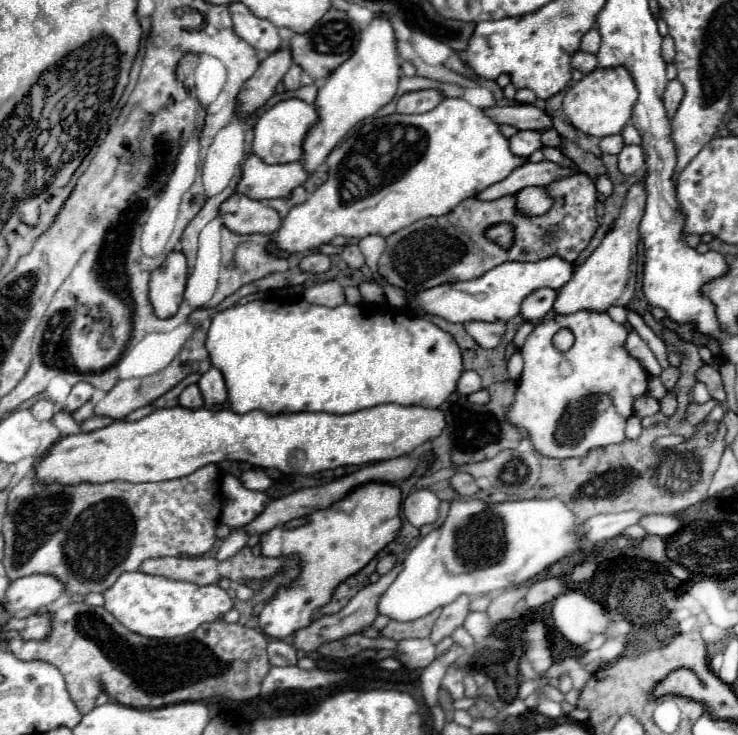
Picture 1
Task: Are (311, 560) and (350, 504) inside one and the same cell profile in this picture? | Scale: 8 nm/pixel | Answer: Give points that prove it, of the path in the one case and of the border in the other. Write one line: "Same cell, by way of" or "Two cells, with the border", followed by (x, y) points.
Same cell, by way of (334, 535), (331, 513)

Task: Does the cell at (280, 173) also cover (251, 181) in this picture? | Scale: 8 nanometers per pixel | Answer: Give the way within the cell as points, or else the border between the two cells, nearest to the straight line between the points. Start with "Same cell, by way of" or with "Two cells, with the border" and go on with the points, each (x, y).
Same cell, by way of (266, 176)

